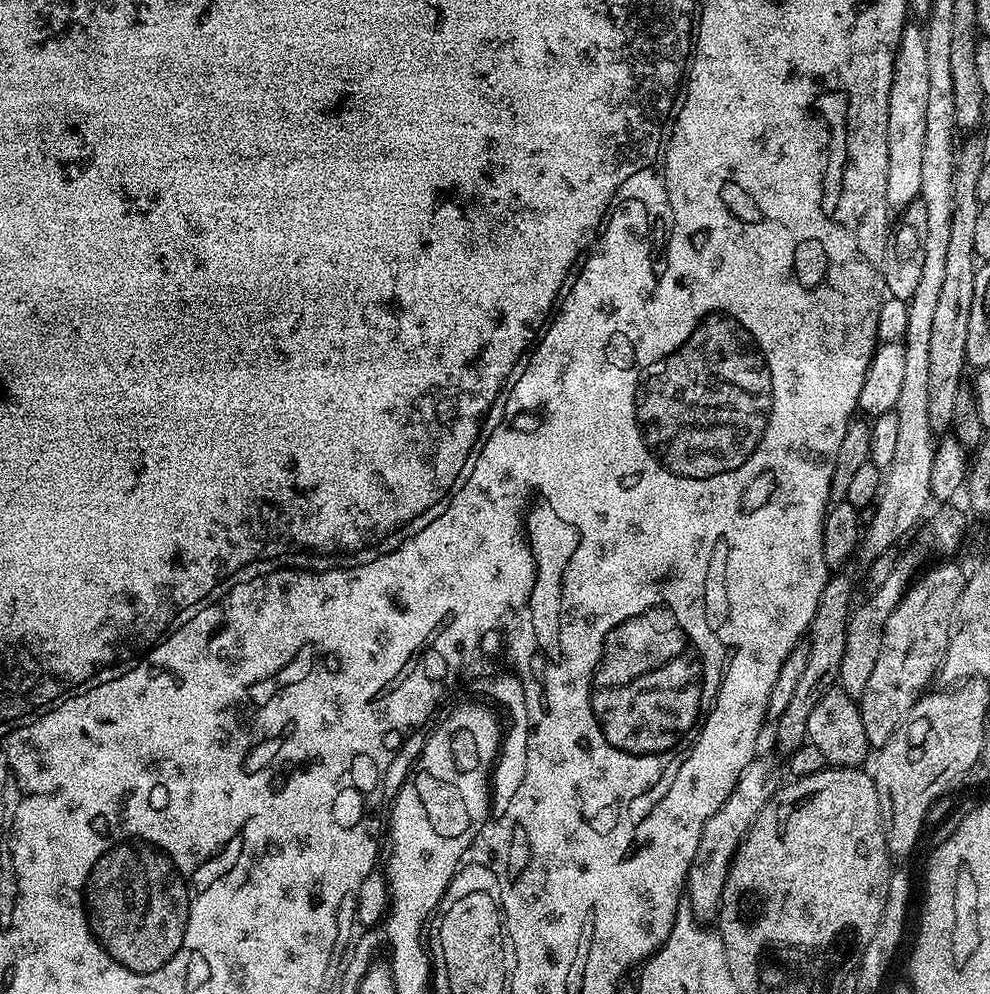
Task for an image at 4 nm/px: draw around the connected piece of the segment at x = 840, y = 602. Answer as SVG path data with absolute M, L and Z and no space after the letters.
M840 570L829 575L826 586L822 590L822 598L818 598L818 610L814 610L812 625L809 626L806 639L810 646L810 659L806 661L806 670L794 689L794 698L782 714L774 722L776 728L776 744L784 754L798 750L808 739L808 723L814 706L831 688L837 687L842 666L842 653L846 651L846 626L850 615L852 600L852 576L848 570Z

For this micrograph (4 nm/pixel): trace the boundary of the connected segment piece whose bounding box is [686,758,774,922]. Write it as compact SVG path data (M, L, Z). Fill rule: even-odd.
M763 758L751 760L746 770L742 770L734 790L730 790L726 802L722 802L722 806L718 806L718 810L708 819L706 826L702 826L698 850L694 850L694 862L688 871L686 885L686 904L692 909L697 920L709 922L708 920L717 919L722 890L726 886L726 878L736 850L746 838L754 818L758 818L762 806L766 806L766 802L772 797L773 791L771 766Z

